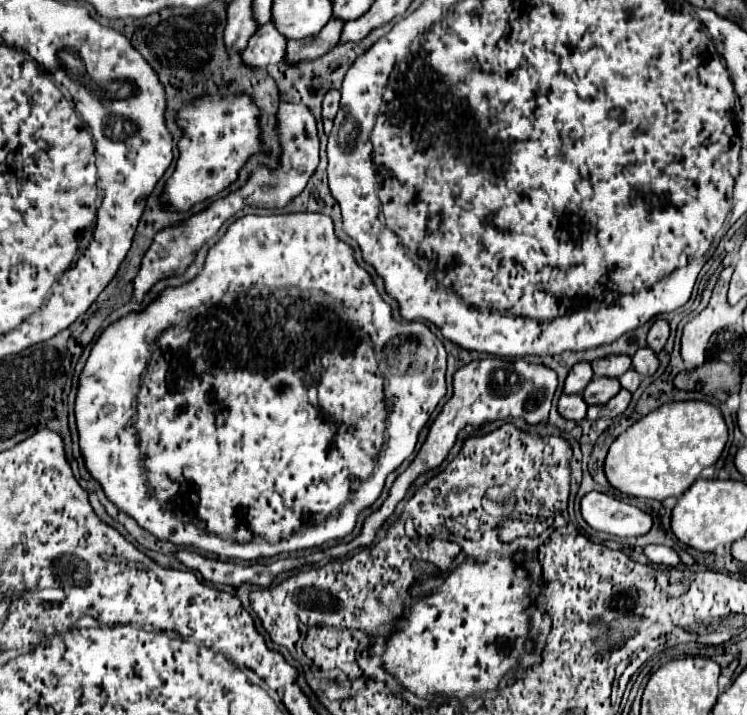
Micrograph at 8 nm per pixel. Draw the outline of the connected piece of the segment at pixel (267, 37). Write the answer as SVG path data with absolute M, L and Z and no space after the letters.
M268 21L268 25L262 25L252 35L252 41L248 41L248 49L244 49L242 53L242 59L250 67L264 69L286 57L286 43L288 39L284 39L276 25Z

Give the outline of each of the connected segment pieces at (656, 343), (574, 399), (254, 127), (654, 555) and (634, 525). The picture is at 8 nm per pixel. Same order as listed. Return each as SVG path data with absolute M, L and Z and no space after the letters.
M656 319L654 325L650 327L648 331L648 347L656 353L660 353L660 349L666 345L668 341L668 333L670 333L670 327L664 319Z
M578 393L574 395L562 395L560 401L558 401L558 411L564 419L584 419L586 417L586 409L588 405L584 403L584 397Z
M240 93L240 97L212 97L212 101L196 101L196 105L180 109L180 157L172 177L164 185L160 197L162 207L168 209L168 213L188 213L194 205L222 193L238 181L248 159L266 153L262 145L260 115L262 111L256 109L256 101L246 93Z
M648 545L648 547L644 547L644 553L654 565L676 567L680 563L678 553L674 549L670 549L670 547L664 547L664 545Z
M592 491L582 499L582 517L596 529L618 537L638 537L652 529L652 517L638 507L622 503L610 495Z

